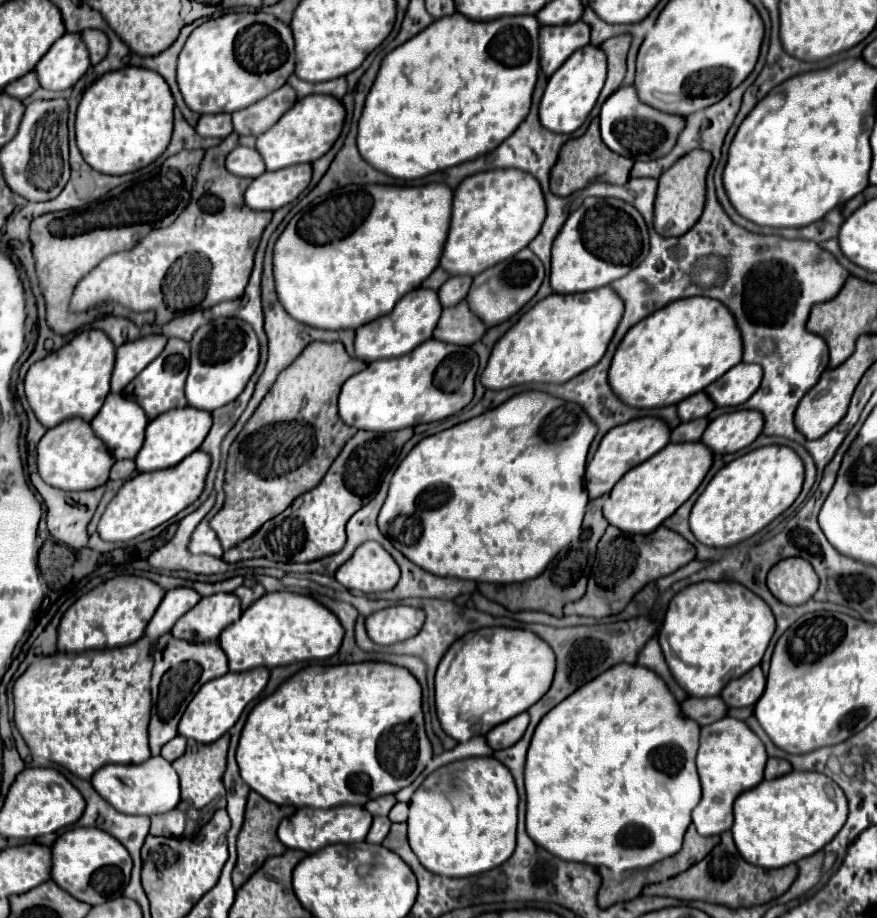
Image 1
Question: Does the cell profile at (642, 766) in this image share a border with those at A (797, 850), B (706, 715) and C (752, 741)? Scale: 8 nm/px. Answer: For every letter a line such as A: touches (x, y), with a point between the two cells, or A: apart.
A: apart
B: touches (686, 716)
C: touches (697, 775)

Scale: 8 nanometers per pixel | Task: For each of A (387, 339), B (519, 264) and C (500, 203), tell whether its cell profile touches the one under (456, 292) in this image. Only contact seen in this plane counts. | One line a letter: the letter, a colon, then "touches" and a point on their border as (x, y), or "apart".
A: touches (439, 300)
B: touches (469, 288)
C: touches (462, 275)

